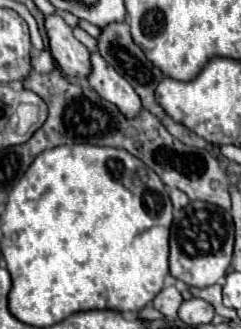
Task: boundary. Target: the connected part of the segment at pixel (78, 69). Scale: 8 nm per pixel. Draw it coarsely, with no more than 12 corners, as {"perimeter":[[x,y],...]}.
{"perimeter":[[46,16],[50,52],[68,78],[86,80],[90,52],[58,16]]}

